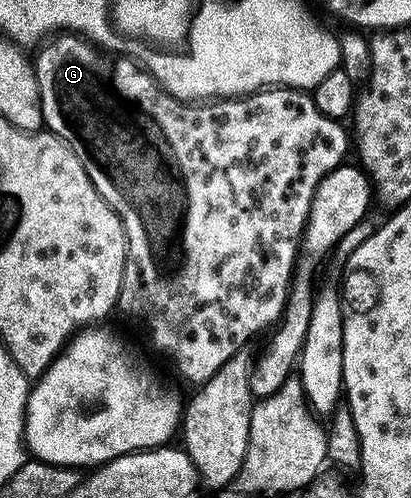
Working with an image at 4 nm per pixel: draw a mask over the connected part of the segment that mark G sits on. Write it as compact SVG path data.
M58 34L52 37L37 54L35 67L43 102L45 128L65 141L67 146L71 146L79 162L83 162L83 170L87 170L95 190L99 190L99 194L113 207L115 214L119 214L125 227L129 253L123 274L120 311L125 311L131 319L138 320L149 331L149 340L153 343L154 350L159 355L166 356L177 367L177 372L183 379L190 380L193 386L206 384L211 378L215 378L215 374L219 374L219 370L223 370L223 366L227 366L227 362L231 362L231 358L235 358L235 354L248 349L248 344L264 328L269 328L274 323L273 328L282 319L316 190L328 175L346 163L345 155L348 152L350 155L351 152L351 136L346 125L327 118L319 110L319 106L315 106L308 91L296 88L262 90L251 96L216 102L176 100L136 59L120 60L120 55L106 54L100 47L76 34Z

